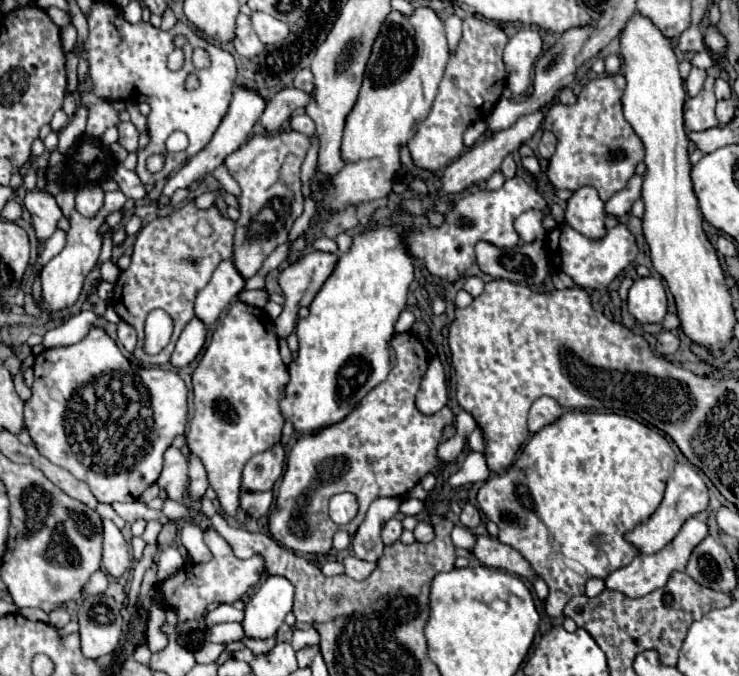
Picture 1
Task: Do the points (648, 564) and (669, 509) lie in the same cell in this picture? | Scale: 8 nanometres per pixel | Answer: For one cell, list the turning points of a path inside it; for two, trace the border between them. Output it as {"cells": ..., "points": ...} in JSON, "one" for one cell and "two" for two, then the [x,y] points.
{"cells":"two","points":[[639,554],[653,555],[661,551],[676,537],[682,525],[690,517],[700,515]]}

